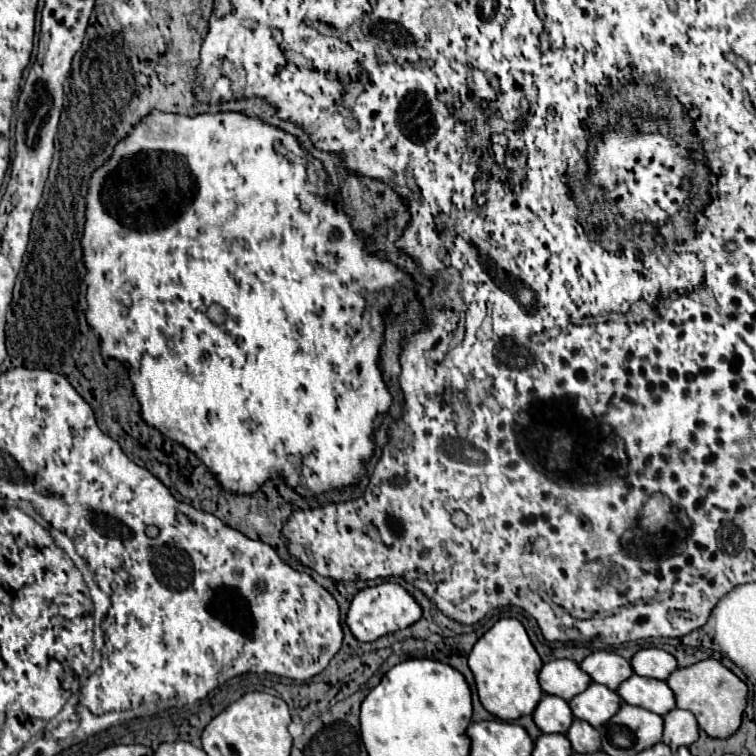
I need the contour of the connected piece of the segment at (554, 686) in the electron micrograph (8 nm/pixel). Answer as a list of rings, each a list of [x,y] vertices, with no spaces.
[[[556,659],[540,669],[540,687],[548,695],[570,701],[590,685],[590,677],[568,659]]]

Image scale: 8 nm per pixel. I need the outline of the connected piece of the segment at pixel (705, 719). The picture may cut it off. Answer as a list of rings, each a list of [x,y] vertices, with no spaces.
[[[706,659],[700,663],[694,663],[684,669],[672,671],[668,677],[668,687],[674,691],[676,707],[688,709],[698,719],[700,729],[704,729],[710,737],[730,737],[738,731],[742,721],[742,711],[746,707],[746,693],[748,687],[744,681],[740,681],[730,669],[726,669],[716,659]]]

